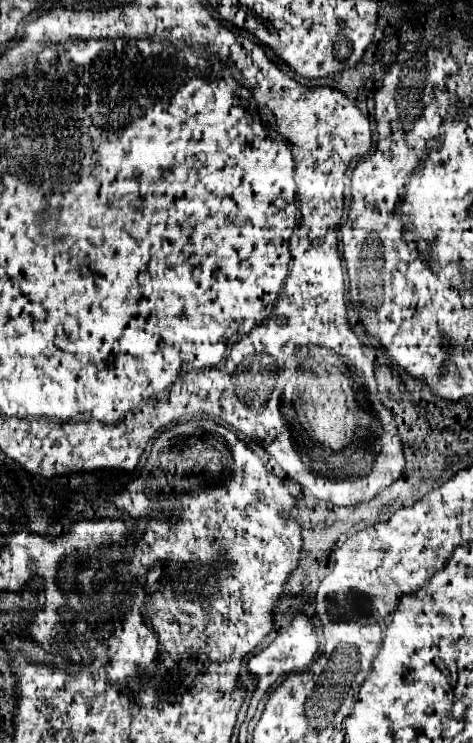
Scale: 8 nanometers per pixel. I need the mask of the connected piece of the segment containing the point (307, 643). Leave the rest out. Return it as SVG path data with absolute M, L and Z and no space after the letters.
M296 610L296 612L294 612L294 618L292 618L292 622L290 622L290 626L288 626L288 630L282 630L282 632L274 638L274 642L270 642L264 650L256 652L256 654L250 658L250 662L248 662L248 670L250 670L252 674L256 674L258 680L260 680L260 682L256 684L256 692L254 692L254 696L252 696L248 714L250 714L250 716L254 714L254 710L256 710L258 702L260 702L260 698L268 692L268 688L270 688L282 674L306 670L306 668L312 664L312 658L314 658L316 652L318 652L318 636L316 636L316 632L314 632L314 620L312 620L310 616L306 616L304 610Z

